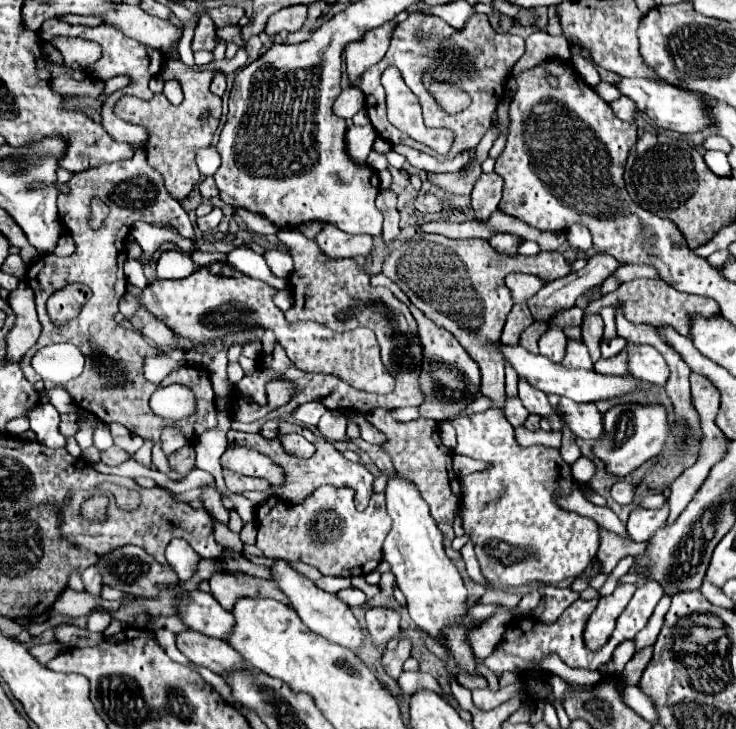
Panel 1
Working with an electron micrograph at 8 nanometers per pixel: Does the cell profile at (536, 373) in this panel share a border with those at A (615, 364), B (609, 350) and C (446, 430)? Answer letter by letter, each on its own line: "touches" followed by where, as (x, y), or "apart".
A: touches (608, 374)
B: apart
C: apart

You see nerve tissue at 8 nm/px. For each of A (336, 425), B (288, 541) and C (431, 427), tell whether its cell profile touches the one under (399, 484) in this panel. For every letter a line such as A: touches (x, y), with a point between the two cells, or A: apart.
A: apart
B: touches (390, 526)
C: touches (419, 494)

